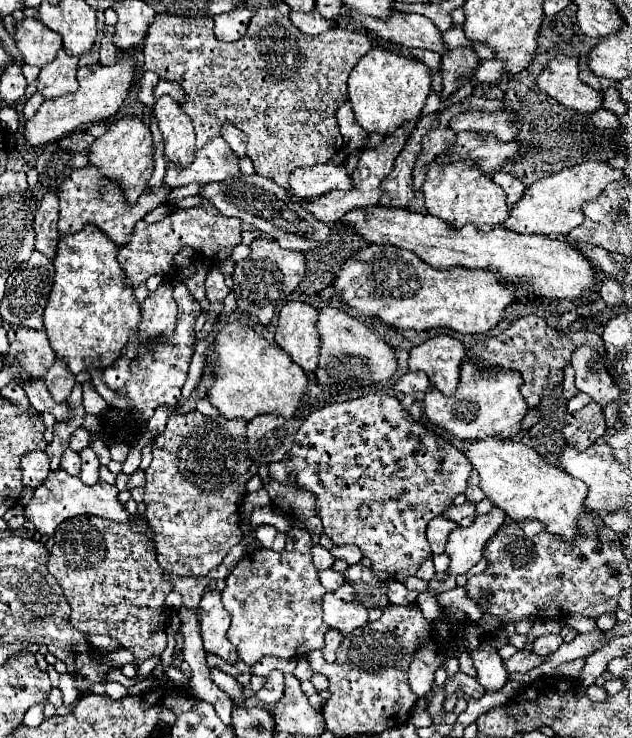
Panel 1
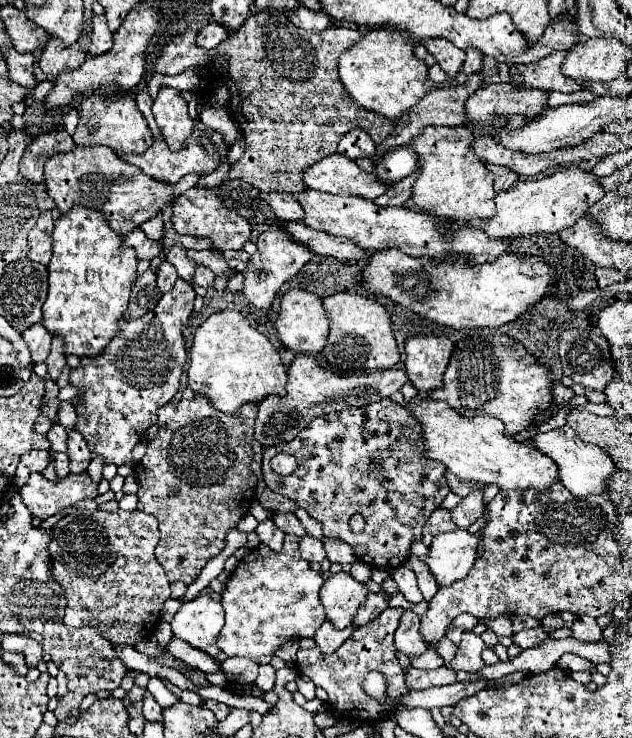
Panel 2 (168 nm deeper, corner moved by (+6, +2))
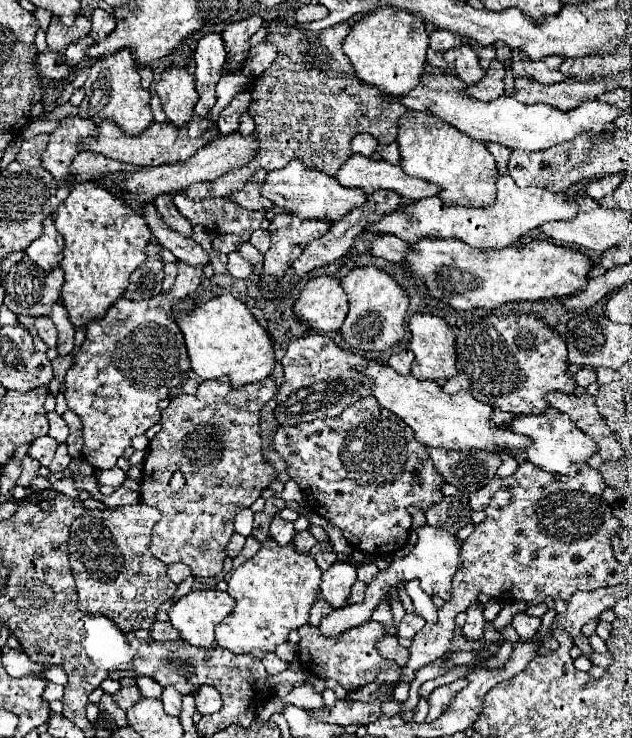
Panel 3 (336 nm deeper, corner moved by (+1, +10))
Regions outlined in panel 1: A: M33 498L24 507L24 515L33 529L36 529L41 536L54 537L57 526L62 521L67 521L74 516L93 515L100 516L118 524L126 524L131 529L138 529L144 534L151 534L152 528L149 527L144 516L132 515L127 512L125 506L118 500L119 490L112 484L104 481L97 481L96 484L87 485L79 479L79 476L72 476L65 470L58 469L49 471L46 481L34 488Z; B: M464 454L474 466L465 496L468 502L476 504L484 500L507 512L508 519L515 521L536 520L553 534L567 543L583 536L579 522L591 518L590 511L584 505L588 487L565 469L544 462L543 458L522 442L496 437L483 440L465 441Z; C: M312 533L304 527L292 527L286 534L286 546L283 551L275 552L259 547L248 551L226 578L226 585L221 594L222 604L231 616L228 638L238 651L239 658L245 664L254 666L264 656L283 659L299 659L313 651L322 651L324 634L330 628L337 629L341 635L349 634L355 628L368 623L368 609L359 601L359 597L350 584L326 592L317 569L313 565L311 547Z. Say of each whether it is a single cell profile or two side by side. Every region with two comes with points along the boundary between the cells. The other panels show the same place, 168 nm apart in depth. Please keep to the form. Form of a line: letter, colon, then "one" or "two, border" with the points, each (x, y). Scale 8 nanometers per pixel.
A: one
B: two, border (475, 468), (479, 475), (478, 486), (486, 499)
C: two, border (326, 592), (322, 596), (321, 612), (323, 620), (330, 627)

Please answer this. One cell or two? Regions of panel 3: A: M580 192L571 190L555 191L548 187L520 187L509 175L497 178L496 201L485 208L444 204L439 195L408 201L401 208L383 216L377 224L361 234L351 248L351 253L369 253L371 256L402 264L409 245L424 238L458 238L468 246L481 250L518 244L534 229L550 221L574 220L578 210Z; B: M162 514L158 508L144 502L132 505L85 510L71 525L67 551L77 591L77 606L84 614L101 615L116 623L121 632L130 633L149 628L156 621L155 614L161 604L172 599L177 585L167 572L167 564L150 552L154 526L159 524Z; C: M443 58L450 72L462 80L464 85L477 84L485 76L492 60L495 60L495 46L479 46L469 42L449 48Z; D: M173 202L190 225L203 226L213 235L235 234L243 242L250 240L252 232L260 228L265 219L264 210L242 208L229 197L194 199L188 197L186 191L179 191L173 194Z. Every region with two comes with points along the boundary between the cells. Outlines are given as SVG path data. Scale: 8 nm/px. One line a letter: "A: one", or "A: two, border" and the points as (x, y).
A: two, border (409, 244), (393, 233), (378, 232), (369, 242), (369, 252)
B: one
C: two, border (474, 44), (472, 48), (478, 64), (485, 71)
D: one

